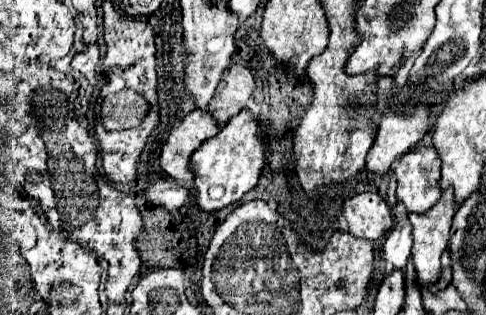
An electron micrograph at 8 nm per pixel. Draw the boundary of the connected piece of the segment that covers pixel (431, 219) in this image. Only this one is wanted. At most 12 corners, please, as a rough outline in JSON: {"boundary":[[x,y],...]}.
{"boundary":[[443,191],[429,215],[409,215],[417,285],[439,279],[449,245],[453,191]]}

